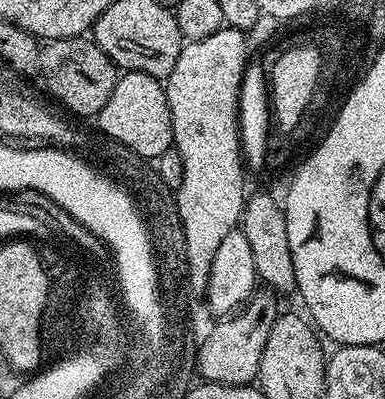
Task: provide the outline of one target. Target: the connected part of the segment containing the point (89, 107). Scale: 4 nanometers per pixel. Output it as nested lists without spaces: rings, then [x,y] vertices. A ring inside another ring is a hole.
[[[87,36],[67,37],[49,41],[40,50],[39,76],[44,76],[44,85],[69,109],[80,117],[95,118],[106,107],[110,91],[114,91],[118,66],[111,61],[96,45],[95,40]]]

